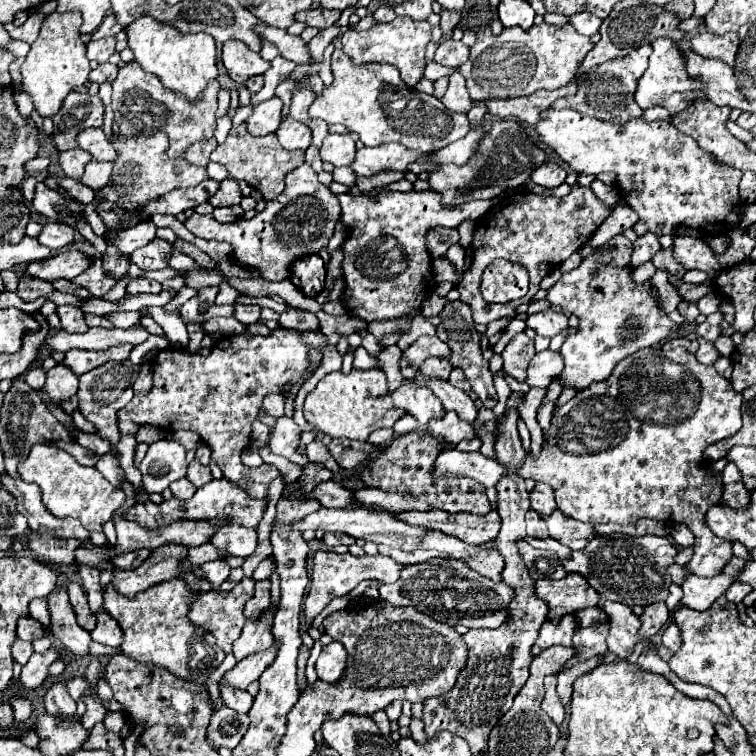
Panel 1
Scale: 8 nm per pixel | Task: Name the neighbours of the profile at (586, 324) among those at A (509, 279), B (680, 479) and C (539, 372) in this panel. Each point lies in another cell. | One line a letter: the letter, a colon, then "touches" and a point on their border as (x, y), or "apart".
A: apart
B: touches (616, 364)
C: touches (563, 367)

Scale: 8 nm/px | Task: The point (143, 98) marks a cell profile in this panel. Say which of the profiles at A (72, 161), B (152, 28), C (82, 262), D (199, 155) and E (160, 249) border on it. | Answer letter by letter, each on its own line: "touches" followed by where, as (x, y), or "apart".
A: apart
B: touches (168, 88)
C: apart
D: touches (195, 142)
E: apart

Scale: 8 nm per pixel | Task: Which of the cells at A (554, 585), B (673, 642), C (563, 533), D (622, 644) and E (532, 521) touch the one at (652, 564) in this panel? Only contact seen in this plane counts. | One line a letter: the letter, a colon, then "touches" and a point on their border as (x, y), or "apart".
A: touches (587, 582)
B: apart
C: touches (569, 546)
D: touches (617, 601)
E: touches (538, 538)

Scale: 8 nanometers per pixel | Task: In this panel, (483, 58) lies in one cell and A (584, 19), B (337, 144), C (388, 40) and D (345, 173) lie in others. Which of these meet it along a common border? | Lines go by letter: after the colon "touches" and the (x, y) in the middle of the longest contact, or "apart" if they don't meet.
A: touches (578, 30)
B: apart
C: apart
D: apart

